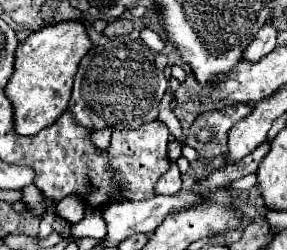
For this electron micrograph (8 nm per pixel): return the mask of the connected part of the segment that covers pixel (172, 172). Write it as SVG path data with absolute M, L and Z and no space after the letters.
M172 162L170 170L156 182L156 194L166 196L176 194L176 190L180 190L180 188L182 188L180 172L178 172L178 166Z

